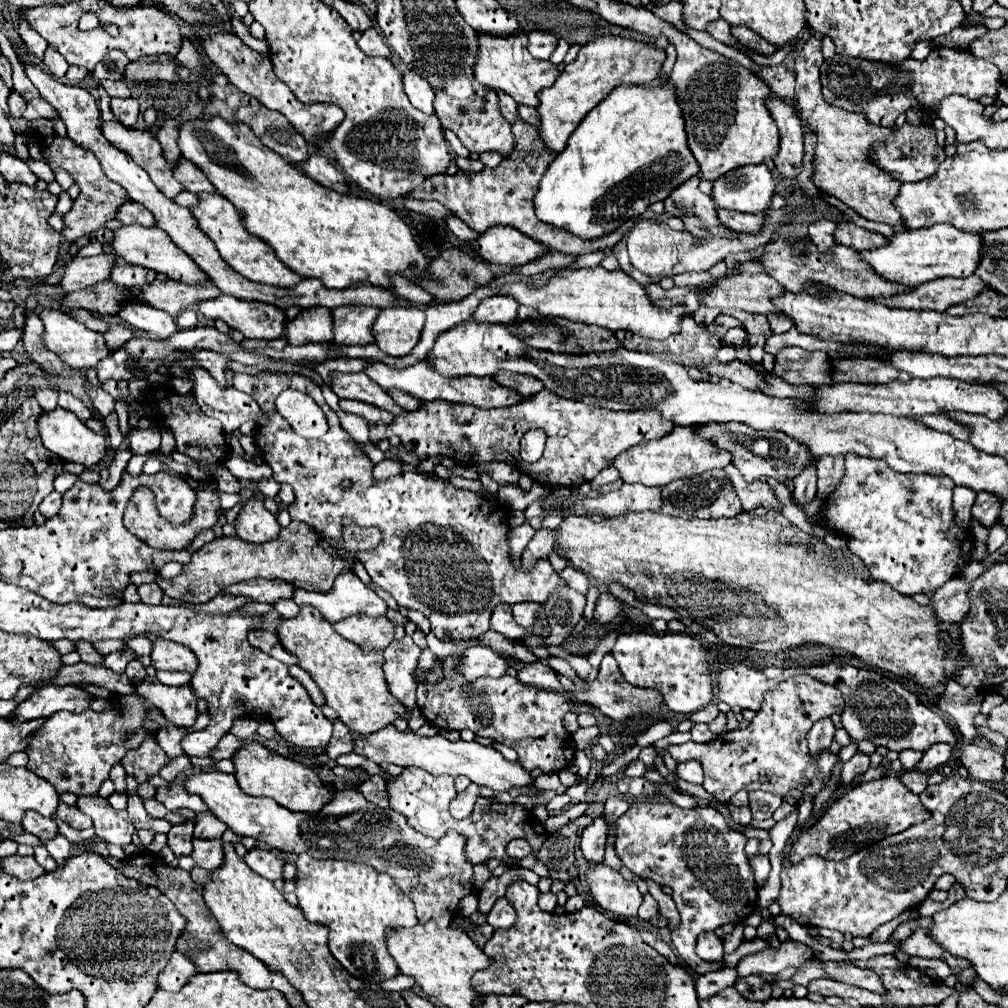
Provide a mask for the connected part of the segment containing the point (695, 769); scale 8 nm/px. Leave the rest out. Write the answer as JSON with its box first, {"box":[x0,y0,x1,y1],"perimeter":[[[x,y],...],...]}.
{"box":[677,760,703,784],"perimeter":[[[687,760],[677,766],[677,776],[681,780],[687,780],[691,784],[701,784],[703,782],[703,768],[699,760]]]}

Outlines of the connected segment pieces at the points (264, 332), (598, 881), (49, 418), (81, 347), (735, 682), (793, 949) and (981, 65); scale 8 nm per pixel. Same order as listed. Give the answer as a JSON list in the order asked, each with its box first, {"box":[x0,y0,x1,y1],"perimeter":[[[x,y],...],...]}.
[{"box":[199,294,285,340],"perimeter":[[[221,294],[217,300],[199,304],[199,312],[207,320],[223,320],[229,328],[241,332],[245,338],[273,340],[285,334],[285,314],[271,304],[257,304]]]},{"box":[587,864,643,918],"perimeter":[[[591,864],[587,872],[587,882],[595,902],[605,910],[621,918],[637,916],[637,910],[643,902],[635,882],[627,882],[619,872],[611,870],[605,864]]]},{"box":[37,408,109,468],"perimeter":[[[55,408],[53,412],[43,412],[41,418],[37,420],[37,424],[39,424],[39,434],[41,434],[45,448],[51,450],[53,454],[57,454],[61,460],[77,462],[77,464],[83,464],[85,468],[91,468],[91,466],[99,464],[109,454],[107,438],[89,430],[73,412]]]},{"box":[39,310,111,368],"perimeter":[[[43,310],[39,316],[45,324],[43,344],[71,368],[93,368],[111,354],[103,334],[89,330],[69,314]]]},{"box":[717,664,775,710],"perimeter":[[[745,664],[723,666],[719,672],[717,696],[729,706],[757,710],[761,706],[763,694],[775,684],[775,680],[769,680],[757,668],[749,668]]]},{"box":[737,942,813,978],"perimeter":[[[781,942],[779,948],[765,948],[761,952],[753,952],[745,956],[737,964],[739,978],[745,978],[749,974],[777,974],[785,968],[799,968],[803,962],[807,962],[813,956],[813,950],[799,942]]]},{"box":[821,48,1001,128],"perimeter":[[[933,48],[925,60],[905,60],[905,64],[877,64],[875,60],[857,60],[851,56],[833,56],[821,66],[823,96],[829,104],[861,112],[869,124],[893,128],[899,114],[909,108],[931,110],[945,96],[961,94],[971,100],[995,96],[1001,88],[1001,74],[993,62],[979,60],[971,52],[959,48]]]}]

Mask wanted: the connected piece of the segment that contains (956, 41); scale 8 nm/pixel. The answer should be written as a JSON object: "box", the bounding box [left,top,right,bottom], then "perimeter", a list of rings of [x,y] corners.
{"box":[935,26,987,46],"perimeter":[[[971,26],[971,28],[955,28],[953,32],[945,34],[945,36],[939,36],[935,40],[937,46],[967,46],[971,40],[975,40],[977,36],[985,34],[987,28],[985,26]]]}

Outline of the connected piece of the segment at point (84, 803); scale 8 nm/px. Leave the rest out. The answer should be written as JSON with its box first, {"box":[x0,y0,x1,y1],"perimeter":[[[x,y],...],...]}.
{"box":[77,796,135,846],"perimeter":[[[81,796],[77,808],[83,814],[91,816],[95,834],[103,838],[107,844],[117,844],[117,846],[131,844],[135,826],[125,810],[117,812],[105,798],[99,796]]]}

